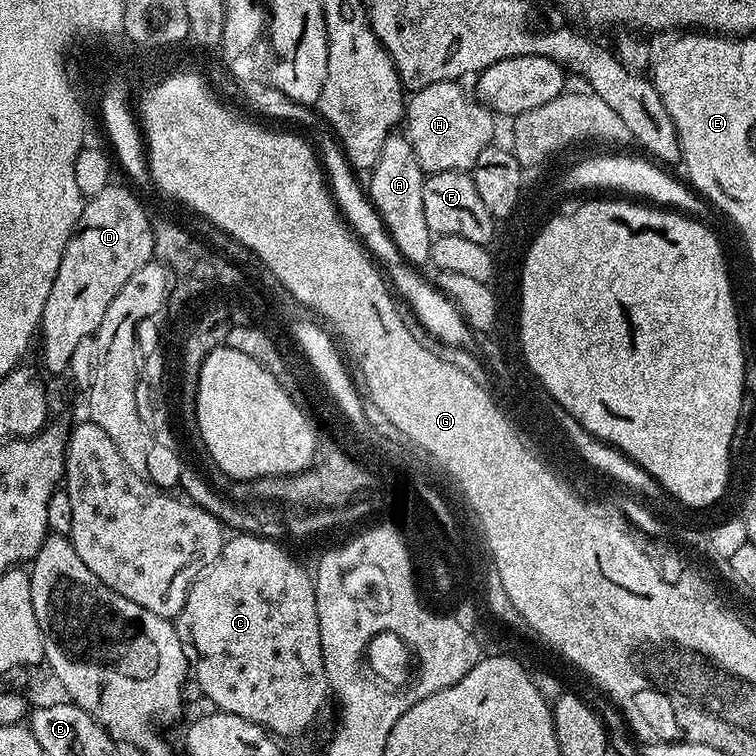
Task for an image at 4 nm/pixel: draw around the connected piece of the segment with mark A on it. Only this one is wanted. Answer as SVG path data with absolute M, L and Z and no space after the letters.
M391 134L386 138L376 163L372 165L367 176L368 198L378 210L394 246L409 264L427 265L433 234L426 226L426 220L422 215L422 186L426 173L414 158L413 150L408 145L407 135Z

